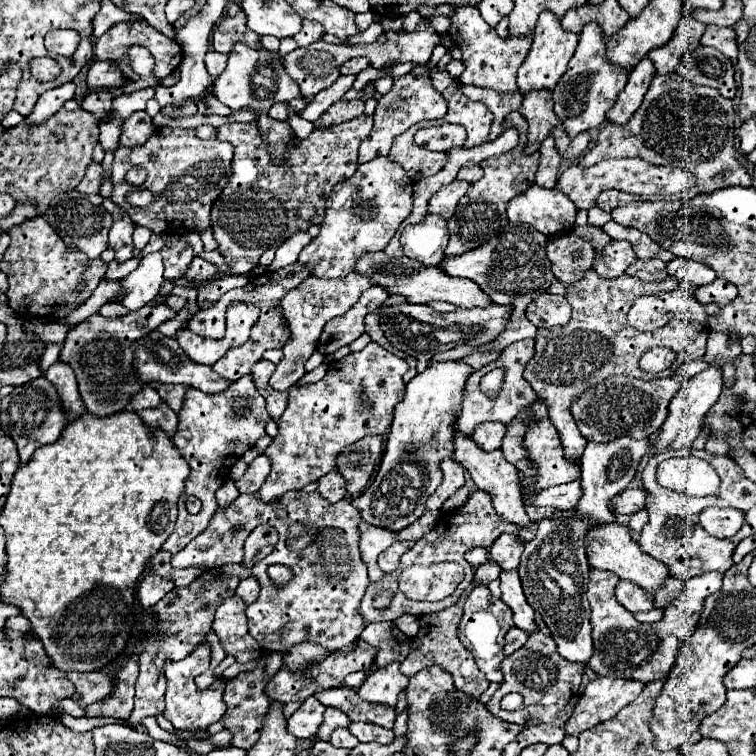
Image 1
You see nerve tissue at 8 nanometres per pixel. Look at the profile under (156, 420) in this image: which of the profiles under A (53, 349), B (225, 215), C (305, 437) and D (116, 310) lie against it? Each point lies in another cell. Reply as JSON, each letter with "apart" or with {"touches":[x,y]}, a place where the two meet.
{"A":"apart","B":"apart","C":"apart","D":"apart"}

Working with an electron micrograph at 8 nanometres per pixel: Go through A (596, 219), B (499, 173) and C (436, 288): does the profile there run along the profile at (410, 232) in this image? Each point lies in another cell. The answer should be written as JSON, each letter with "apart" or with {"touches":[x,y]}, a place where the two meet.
{"A":"apart","B":{"touches":[448,238]},"C":{"touches":[420,262]}}

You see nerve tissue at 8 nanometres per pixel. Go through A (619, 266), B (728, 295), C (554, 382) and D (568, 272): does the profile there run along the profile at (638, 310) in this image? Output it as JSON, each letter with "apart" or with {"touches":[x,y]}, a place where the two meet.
{"A":"apart","B":{"touches":[697,299]},"C":{"touches":[666,322]},"D":"apart"}

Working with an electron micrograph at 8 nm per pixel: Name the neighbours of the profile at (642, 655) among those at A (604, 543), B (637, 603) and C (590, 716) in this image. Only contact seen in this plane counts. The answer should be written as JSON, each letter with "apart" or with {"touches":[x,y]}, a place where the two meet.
{"A":{"touches":[607,570]},"B":{"touches":[619,601]},"C":{"touches":[622,678]}}

